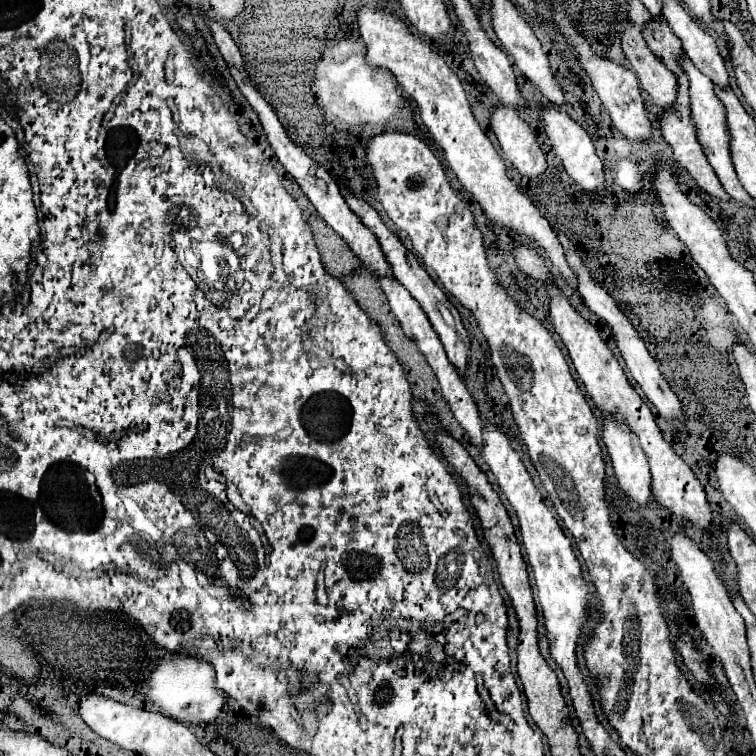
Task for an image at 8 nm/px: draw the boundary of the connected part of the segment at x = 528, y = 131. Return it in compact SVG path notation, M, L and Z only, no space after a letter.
M492 106L490 130L496 134L506 158L524 176L538 176L546 170L546 156L536 142L532 128L520 118L516 108Z

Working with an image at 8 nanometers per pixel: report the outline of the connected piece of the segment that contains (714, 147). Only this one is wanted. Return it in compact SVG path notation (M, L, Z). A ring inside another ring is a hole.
M686 56L680 58L680 68L684 70L684 74L688 76L688 82L690 82L690 110L692 110L690 118L692 118L698 142L702 144L708 162L712 164L720 184L728 192L728 196L732 196L732 198L744 202L748 208L752 208L754 200L752 200L752 196L748 196L748 192L744 192L742 184L736 180L736 172L730 162L732 158L728 156L728 132L724 132L724 108L720 108L720 100L716 100L716 96L712 96L712 80L708 76L704 76Z

